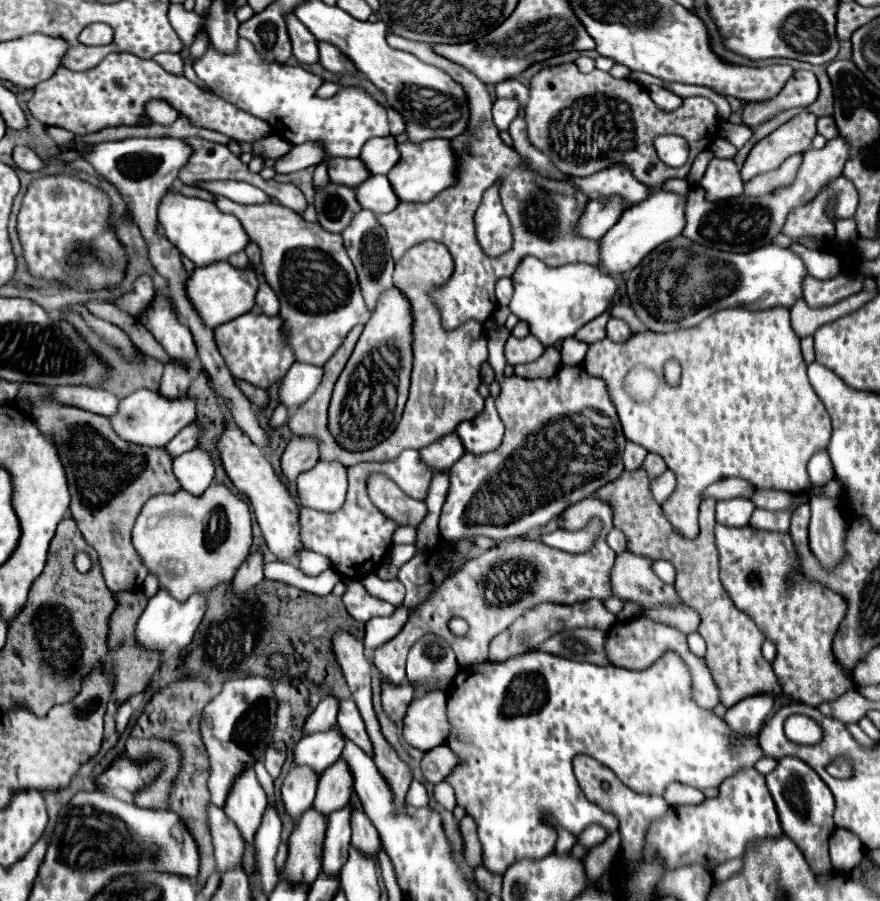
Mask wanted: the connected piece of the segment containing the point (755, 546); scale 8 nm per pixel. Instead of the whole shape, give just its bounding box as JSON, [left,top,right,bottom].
[716,524,854,706]

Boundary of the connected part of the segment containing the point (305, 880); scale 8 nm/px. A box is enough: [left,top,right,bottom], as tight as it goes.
[278,810,326,884]

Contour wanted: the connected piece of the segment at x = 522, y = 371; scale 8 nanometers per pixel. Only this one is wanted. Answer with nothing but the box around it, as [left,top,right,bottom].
[514,348,560,378]

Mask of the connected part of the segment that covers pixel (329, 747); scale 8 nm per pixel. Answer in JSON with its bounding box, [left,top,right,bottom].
[294,730,344,774]

